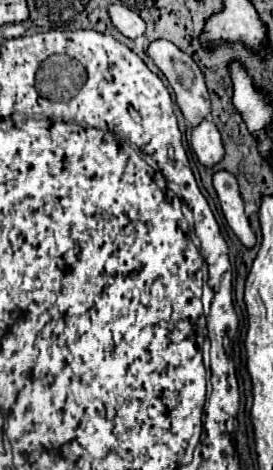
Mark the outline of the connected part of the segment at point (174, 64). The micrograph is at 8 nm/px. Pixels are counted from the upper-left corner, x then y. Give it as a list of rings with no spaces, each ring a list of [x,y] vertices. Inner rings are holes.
[[[155,40],[155,42],[151,42],[151,46],[147,48],[147,56],[153,58],[157,68],[161,68],[161,72],[169,80],[169,84],[171,84],[171,88],[175,92],[175,100],[177,100],[183,116],[189,120],[189,124],[191,126],[201,124],[201,120],[205,120],[211,114],[211,102],[209,102],[209,94],[207,94],[207,86],[205,86],[203,74],[201,74],[199,66],[193,62],[193,58],[189,54],[181,52],[169,40]]]

